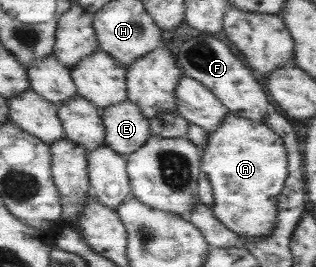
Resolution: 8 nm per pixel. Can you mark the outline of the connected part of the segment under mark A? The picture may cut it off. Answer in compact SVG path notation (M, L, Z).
M228 112L219 130L208 134L207 144L201 152L201 160L200 171L205 173L212 185L214 204L211 209L215 218L239 237L267 237L277 223L277 201L288 174L288 159L283 139L264 122L251 121Z

